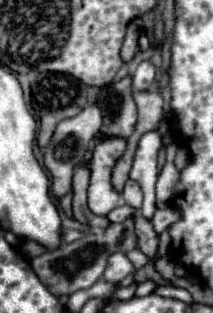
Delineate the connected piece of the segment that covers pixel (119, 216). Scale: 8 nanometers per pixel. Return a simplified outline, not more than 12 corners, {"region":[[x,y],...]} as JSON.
{"region":[[127,204],[109,212],[111,222],[125,222],[137,214]]}

